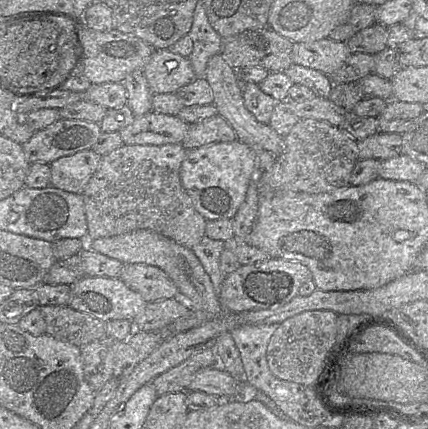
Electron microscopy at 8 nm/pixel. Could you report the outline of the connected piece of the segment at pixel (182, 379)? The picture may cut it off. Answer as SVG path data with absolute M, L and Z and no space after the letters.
M211 349L199 351L176 366L161 373L151 381L157 395L187 391L195 374L215 366L215 355Z

